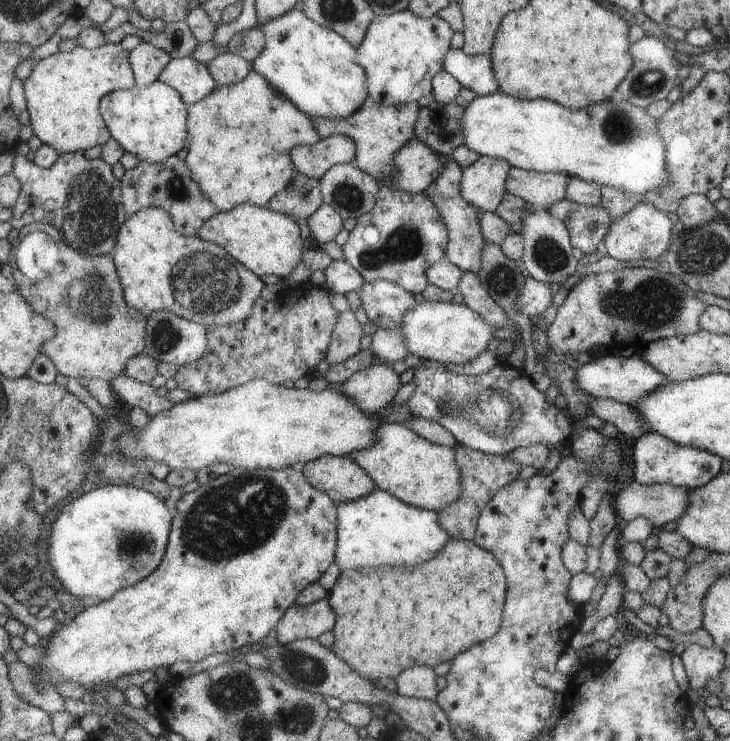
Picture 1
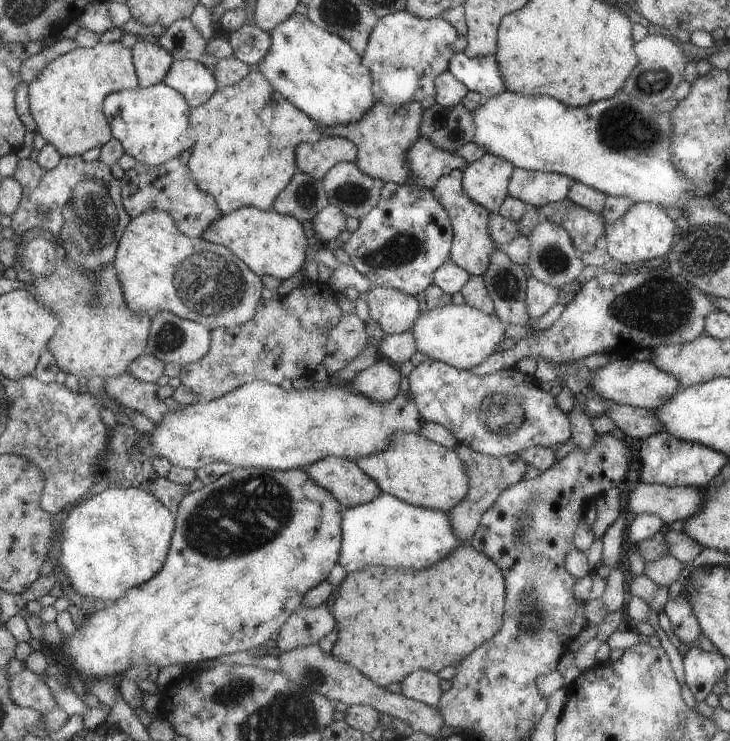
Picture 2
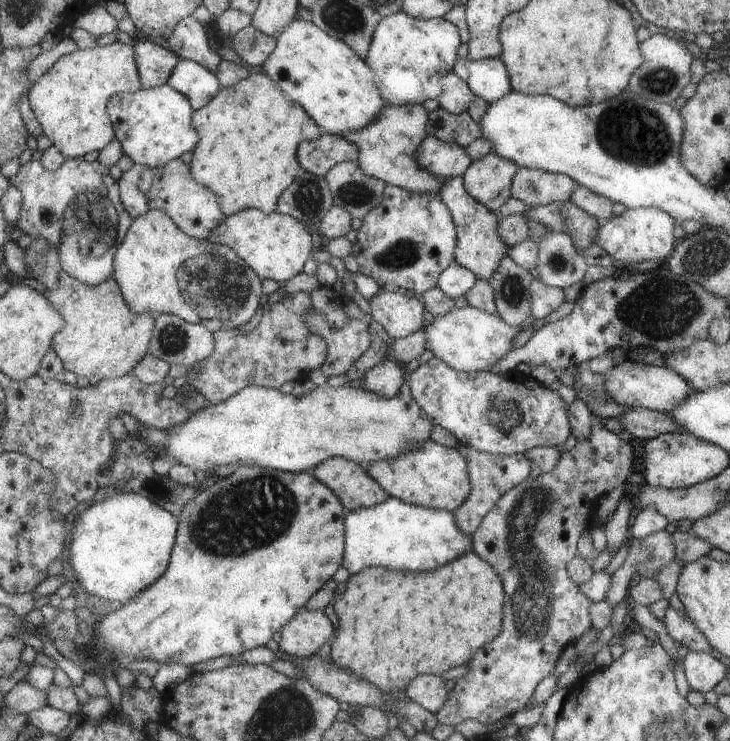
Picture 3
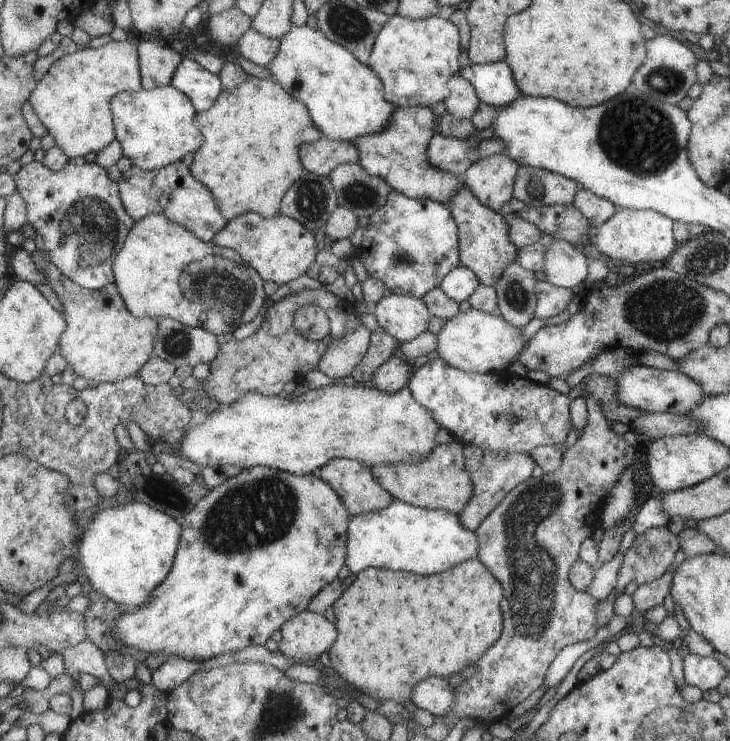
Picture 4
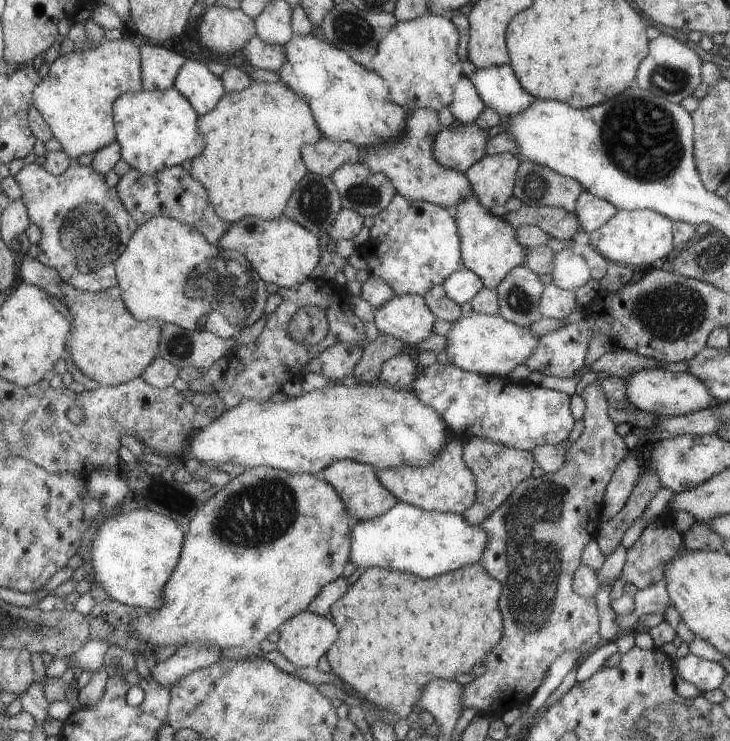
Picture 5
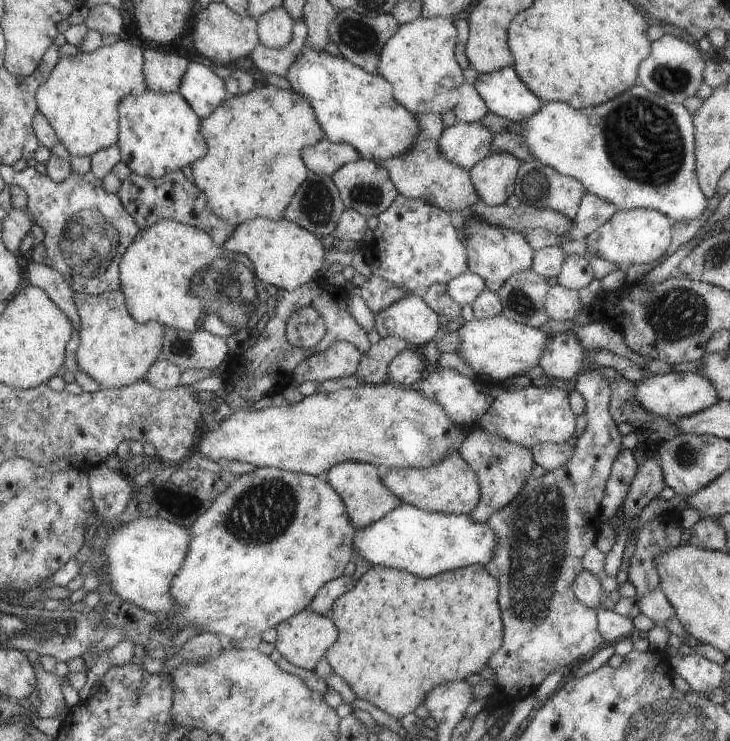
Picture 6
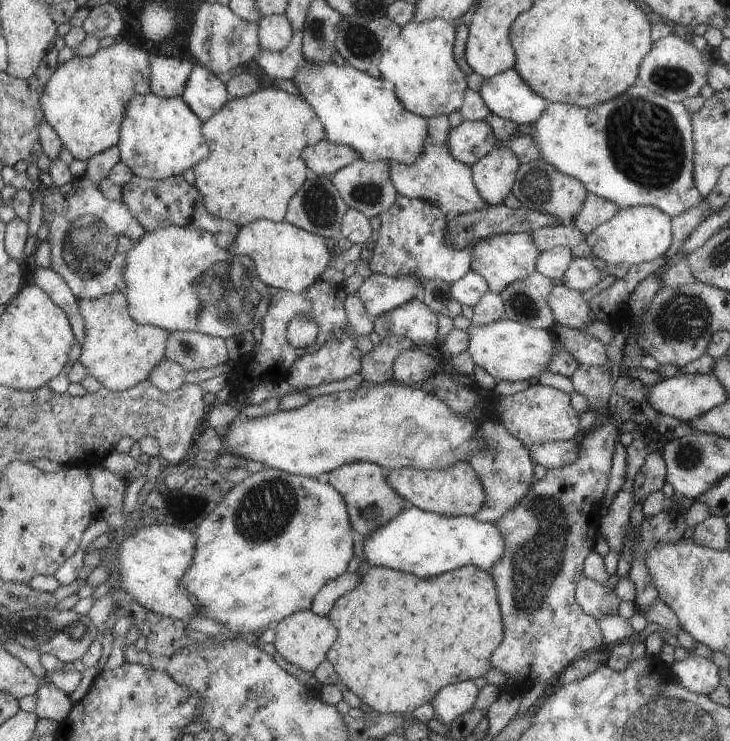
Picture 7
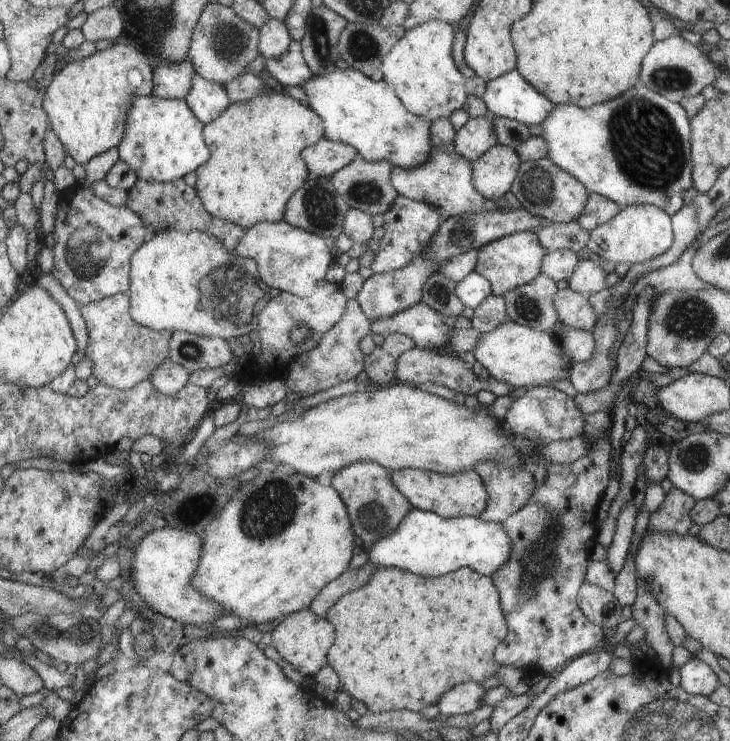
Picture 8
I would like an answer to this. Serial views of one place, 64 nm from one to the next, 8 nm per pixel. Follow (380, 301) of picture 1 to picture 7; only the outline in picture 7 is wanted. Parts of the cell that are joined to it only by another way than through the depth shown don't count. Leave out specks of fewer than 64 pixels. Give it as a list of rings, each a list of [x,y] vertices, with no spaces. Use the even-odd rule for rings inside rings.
[[[419,296],[406,302],[405,305],[398,306],[397,309],[390,310],[389,313],[376,316],[374,332],[380,337],[403,336],[414,342],[415,346],[428,346],[430,348],[437,337],[437,316]]]

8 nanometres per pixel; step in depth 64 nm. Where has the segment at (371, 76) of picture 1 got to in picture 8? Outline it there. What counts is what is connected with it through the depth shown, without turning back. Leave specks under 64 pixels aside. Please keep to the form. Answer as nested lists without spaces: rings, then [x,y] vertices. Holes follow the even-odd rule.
[[[430,20],[404,29],[403,36],[394,48],[382,57],[382,80],[393,84],[403,106],[411,114],[427,121],[448,116],[462,108],[466,95],[466,77],[457,67],[453,57],[455,28],[446,22]]]

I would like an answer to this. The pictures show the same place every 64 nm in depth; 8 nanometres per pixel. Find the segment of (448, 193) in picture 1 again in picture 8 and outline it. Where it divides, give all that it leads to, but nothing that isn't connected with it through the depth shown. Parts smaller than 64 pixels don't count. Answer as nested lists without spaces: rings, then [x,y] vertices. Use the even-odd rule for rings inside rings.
[[[519,231],[502,236],[494,241],[487,242],[478,248],[478,262],[474,272],[483,275],[490,283],[490,288],[495,295],[503,296],[518,286],[529,284],[542,272],[543,257],[546,250],[539,244],[536,234],[531,231]]]

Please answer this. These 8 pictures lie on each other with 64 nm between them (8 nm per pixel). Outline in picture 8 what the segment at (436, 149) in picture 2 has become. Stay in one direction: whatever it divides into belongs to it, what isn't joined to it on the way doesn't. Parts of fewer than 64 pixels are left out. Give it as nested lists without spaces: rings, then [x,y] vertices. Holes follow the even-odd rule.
[[[489,114],[468,119],[454,136],[455,151],[470,163],[497,142],[494,120]]]

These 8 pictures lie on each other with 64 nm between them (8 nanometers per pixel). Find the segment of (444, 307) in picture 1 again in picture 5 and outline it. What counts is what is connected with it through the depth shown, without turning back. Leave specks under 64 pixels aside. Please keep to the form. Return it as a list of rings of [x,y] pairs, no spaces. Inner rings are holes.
[[[471,311],[469,316],[454,320],[451,330],[445,334],[445,356],[451,364],[464,371],[485,376],[505,378],[519,364],[525,364],[527,358],[535,352],[539,336],[536,337],[528,327],[507,322],[501,315],[477,314]]]

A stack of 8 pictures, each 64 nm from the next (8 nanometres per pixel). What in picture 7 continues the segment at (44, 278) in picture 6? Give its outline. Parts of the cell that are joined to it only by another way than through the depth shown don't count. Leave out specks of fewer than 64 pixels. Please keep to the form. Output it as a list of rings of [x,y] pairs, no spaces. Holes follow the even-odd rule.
[[[37,267],[33,275],[34,284],[46,290],[51,298],[58,303],[60,307],[67,313],[67,320],[73,330],[73,336],[79,346],[83,344],[83,335],[85,332],[84,320],[81,318],[78,300],[71,294],[67,281],[61,274],[55,272],[52,267]]]

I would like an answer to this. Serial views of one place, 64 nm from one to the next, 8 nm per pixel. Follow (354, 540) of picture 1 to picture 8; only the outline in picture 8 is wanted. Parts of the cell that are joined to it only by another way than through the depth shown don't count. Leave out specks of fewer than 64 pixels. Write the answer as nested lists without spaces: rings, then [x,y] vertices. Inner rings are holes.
[[[413,508],[391,534],[367,547],[371,564],[393,566],[419,576],[439,576],[462,568],[491,576],[510,560],[512,553],[510,536],[501,523],[485,522],[478,517],[443,518],[434,512]]]

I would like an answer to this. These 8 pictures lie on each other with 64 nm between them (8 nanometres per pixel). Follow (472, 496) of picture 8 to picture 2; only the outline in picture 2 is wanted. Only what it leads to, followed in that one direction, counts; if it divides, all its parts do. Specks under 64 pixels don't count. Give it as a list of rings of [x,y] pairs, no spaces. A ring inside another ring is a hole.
[[[395,432],[387,450],[357,458],[355,462],[366,475],[374,479],[383,493],[392,494],[413,506],[447,512],[459,504],[468,492],[465,466],[453,447],[442,447],[413,432]]]

